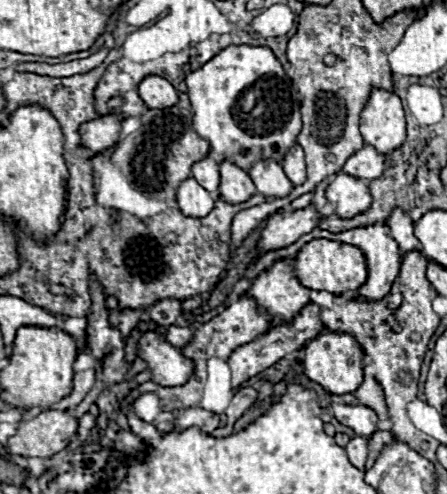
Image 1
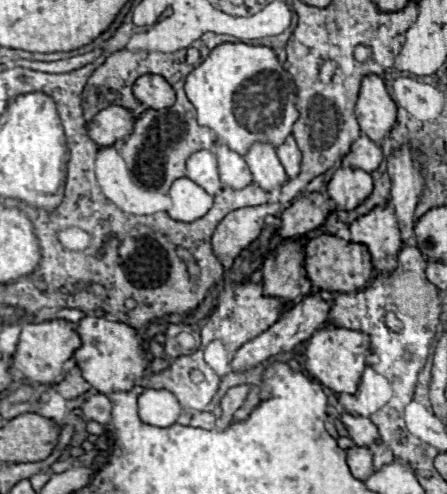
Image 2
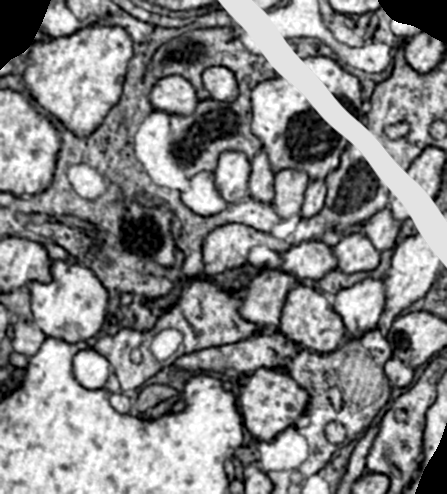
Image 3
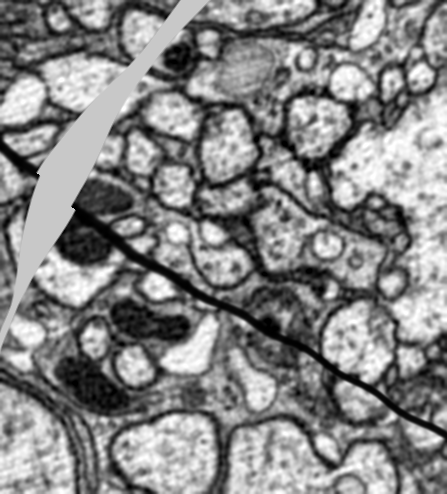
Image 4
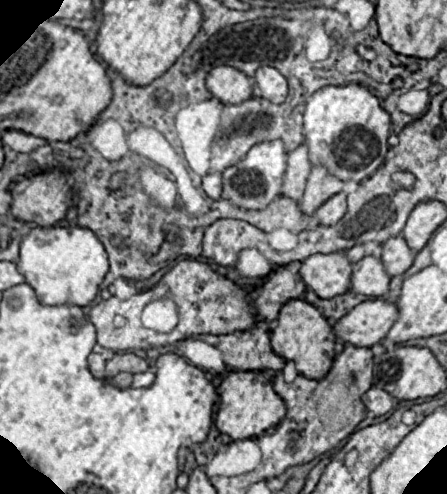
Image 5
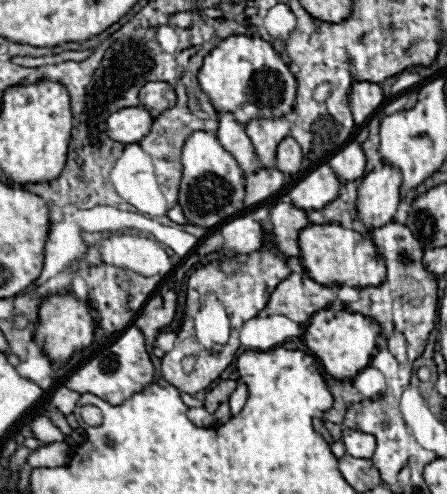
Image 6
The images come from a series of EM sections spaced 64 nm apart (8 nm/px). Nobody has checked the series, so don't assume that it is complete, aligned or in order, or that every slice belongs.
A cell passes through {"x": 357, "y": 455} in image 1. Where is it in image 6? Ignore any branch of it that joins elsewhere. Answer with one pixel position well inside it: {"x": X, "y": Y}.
{"x": 360, "y": 474}

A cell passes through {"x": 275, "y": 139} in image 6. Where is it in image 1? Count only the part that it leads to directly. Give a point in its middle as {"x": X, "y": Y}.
{"x": 271, "y": 182}

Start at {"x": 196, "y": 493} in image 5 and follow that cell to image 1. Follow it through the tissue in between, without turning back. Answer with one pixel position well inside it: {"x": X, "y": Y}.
{"x": 363, "y": 420}

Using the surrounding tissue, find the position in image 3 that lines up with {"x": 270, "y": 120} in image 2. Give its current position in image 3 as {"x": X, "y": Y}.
{"x": 313, "y": 161}

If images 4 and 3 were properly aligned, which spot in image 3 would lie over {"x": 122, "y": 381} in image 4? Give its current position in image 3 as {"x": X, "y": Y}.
{"x": 173, "y": 77}

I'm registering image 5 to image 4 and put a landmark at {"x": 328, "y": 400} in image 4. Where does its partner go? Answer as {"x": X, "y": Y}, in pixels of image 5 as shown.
{"x": 53, "y": 181}

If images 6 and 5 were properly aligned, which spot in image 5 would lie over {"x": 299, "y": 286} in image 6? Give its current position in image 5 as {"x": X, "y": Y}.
{"x": 256, "y": 339}

